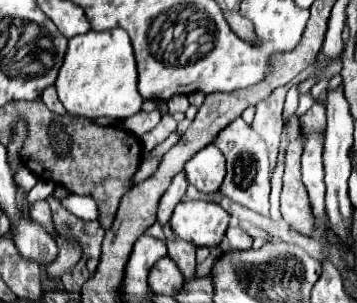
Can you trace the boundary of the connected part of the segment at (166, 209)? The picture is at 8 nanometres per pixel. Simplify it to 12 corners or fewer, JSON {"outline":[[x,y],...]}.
{"outline":[[179,172],[161,196],[157,220],[167,224],[173,208],[187,190],[185,172]]}

